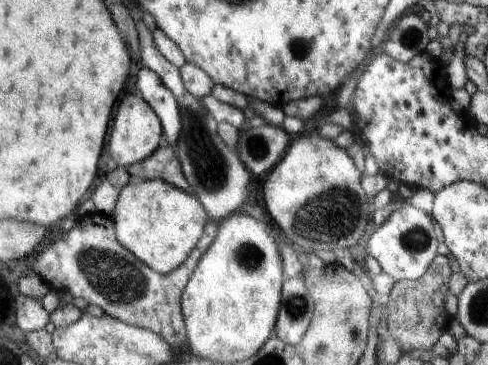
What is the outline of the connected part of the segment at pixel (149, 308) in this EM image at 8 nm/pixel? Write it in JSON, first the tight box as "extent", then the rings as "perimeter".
{"extent":[31,211,217,349],"perimeter":[[[96,211],[77,220],[71,230],[54,236],[53,242],[33,261],[31,271],[39,275],[50,289],[70,291],[74,297],[81,297],[91,305],[101,307],[107,316],[155,332],[172,348],[185,349],[186,327],[180,308],[181,294],[198,261],[215,241],[217,225],[209,220],[187,259],[177,269],[160,274],[117,241],[111,216]]]}

